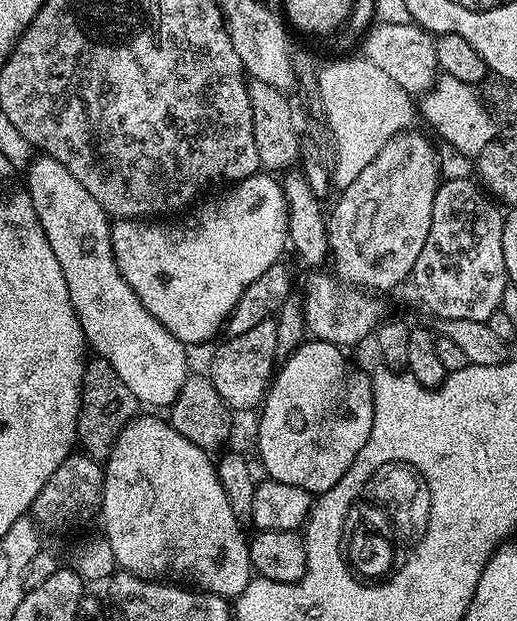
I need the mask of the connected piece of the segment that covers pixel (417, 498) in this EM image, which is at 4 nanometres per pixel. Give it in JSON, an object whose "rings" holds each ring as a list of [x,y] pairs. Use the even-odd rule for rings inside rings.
{"rings":[[[382,460],[378,473],[361,484],[360,494],[348,502],[348,514],[344,514],[338,556],[346,576],[358,588],[394,584],[406,564],[418,556],[418,548],[426,544],[430,520],[434,520],[434,484],[430,484],[430,476],[418,468],[415,460]]]}

